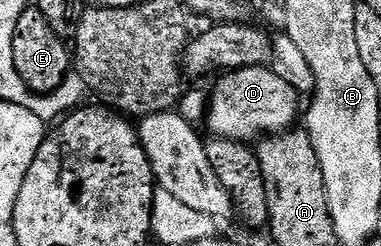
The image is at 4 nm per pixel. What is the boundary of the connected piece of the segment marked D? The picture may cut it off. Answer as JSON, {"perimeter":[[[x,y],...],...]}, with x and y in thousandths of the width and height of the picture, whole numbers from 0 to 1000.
{"perimeter":[[[680,264],[651,280],[622,280],[588,293],[575,321],[564,366],[554,378],[554,431],[543,443],[543,508],[556,524],[556,545],[564,557],[588,557],[604,573],[669,581],[693,557],[756,537],[782,496],[774,492],[782,476],[787,488],[790,427],[785,443],[785,411],[790,411],[790,382],[769,354],[759,354],[759,337],[748,337],[748,321],[738,321],[738,305],[727,305],[719,276]]]}

